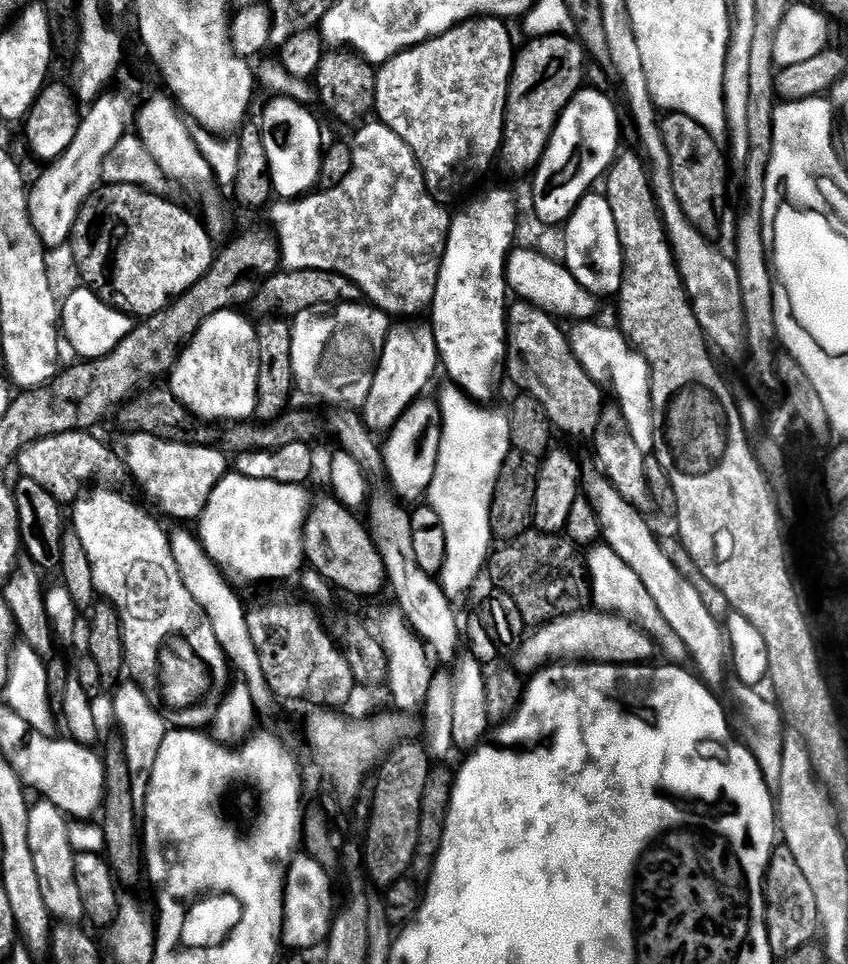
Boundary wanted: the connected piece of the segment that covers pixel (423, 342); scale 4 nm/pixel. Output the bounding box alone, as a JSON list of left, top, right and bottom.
[364,318,440,423]

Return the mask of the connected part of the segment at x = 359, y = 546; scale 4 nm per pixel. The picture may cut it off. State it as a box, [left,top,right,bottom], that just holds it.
[301,479,386,596]

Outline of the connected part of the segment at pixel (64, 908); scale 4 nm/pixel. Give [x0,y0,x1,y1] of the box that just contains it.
[29,798,84,921]

